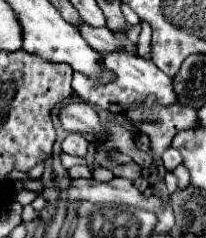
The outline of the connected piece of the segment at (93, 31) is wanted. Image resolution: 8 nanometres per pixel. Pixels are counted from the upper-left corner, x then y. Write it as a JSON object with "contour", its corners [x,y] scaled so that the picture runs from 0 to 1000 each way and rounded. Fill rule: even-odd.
{"contour":[[[408,92],[369,101],[369,118],[388,118],[388,143],[408,151],[408,168],[476,218],[544,218],[544,210],[573,210],[573,202],[602,202],[631,227],[650,227],[650,185],[631,168],[573,176],[524,118],[447,118]]]}

